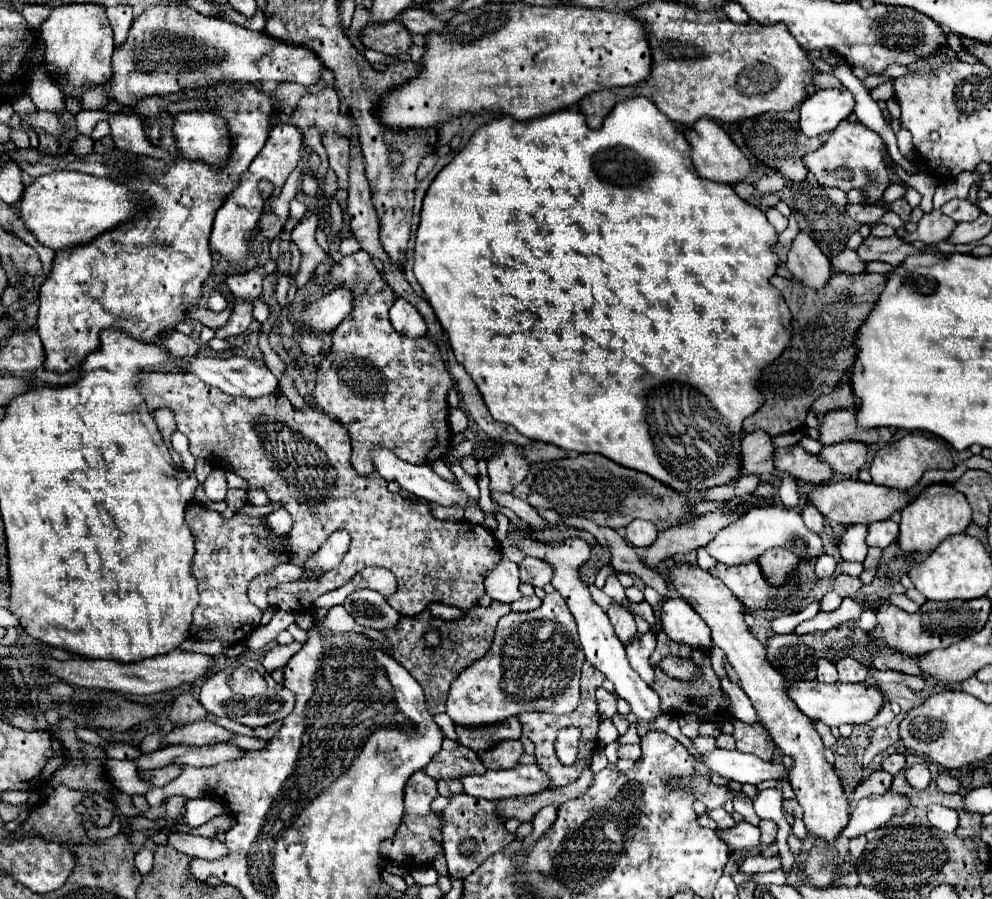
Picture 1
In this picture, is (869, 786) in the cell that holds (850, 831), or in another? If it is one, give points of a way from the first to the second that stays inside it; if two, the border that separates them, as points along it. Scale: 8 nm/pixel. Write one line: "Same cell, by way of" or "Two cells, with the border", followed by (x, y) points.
Two cells, with the border (850, 812), (854, 811), (854, 808), (861, 802), (861, 799), (869, 795), (884, 793), (891, 788)

